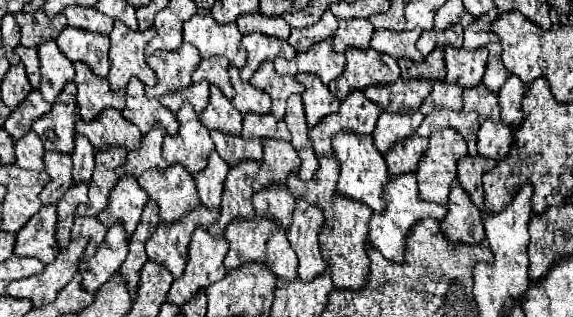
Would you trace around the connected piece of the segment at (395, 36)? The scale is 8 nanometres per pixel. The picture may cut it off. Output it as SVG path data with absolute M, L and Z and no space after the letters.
M375 30L371 38L371 48L377 52L391 54L393 58L411 58L415 62L423 60L419 50L415 48L415 42L419 38L421 30Z

